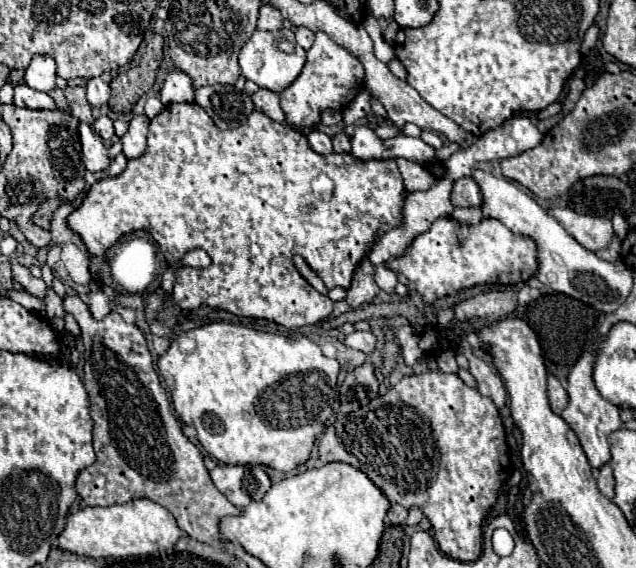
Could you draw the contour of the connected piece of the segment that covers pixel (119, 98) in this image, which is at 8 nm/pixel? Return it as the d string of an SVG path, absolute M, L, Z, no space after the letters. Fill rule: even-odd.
M154 35L146 45L146 53L140 63L125 71L118 70L118 75L110 81L112 95L108 101L108 107L114 113L118 115L130 113L136 101L146 91L152 89L162 61L162 47L164 47L162 35Z

